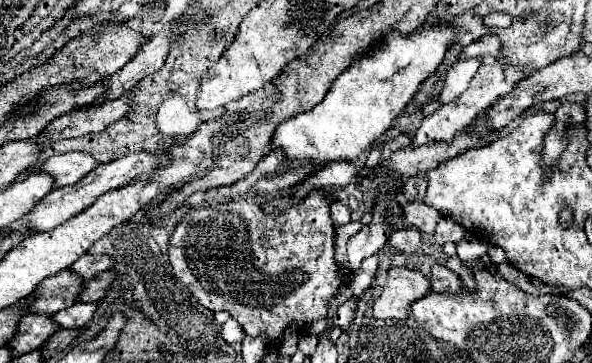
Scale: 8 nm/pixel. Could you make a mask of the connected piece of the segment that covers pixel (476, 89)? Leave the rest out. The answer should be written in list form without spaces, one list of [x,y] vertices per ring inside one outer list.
[[[483,63],[477,71],[477,75],[471,79],[471,85],[469,89],[459,95],[453,103],[447,103],[443,105],[441,109],[437,109],[433,115],[425,117],[421,127],[417,129],[413,141],[411,141],[411,147],[419,147],[423,143],[435,143],[435,141],[445,141],[449,143],[453,139],[453,135],[461,129],[465,129],[479,113],[483,113],[487,107],[491,107],[495,103],[495,99],[499,99],[501,95],[509,93],[517,81],[521,81],[523,77],[527,77],[529,73],[523,73],[523,67],[507,67],[507,69],[501,69],[497,63]]]

